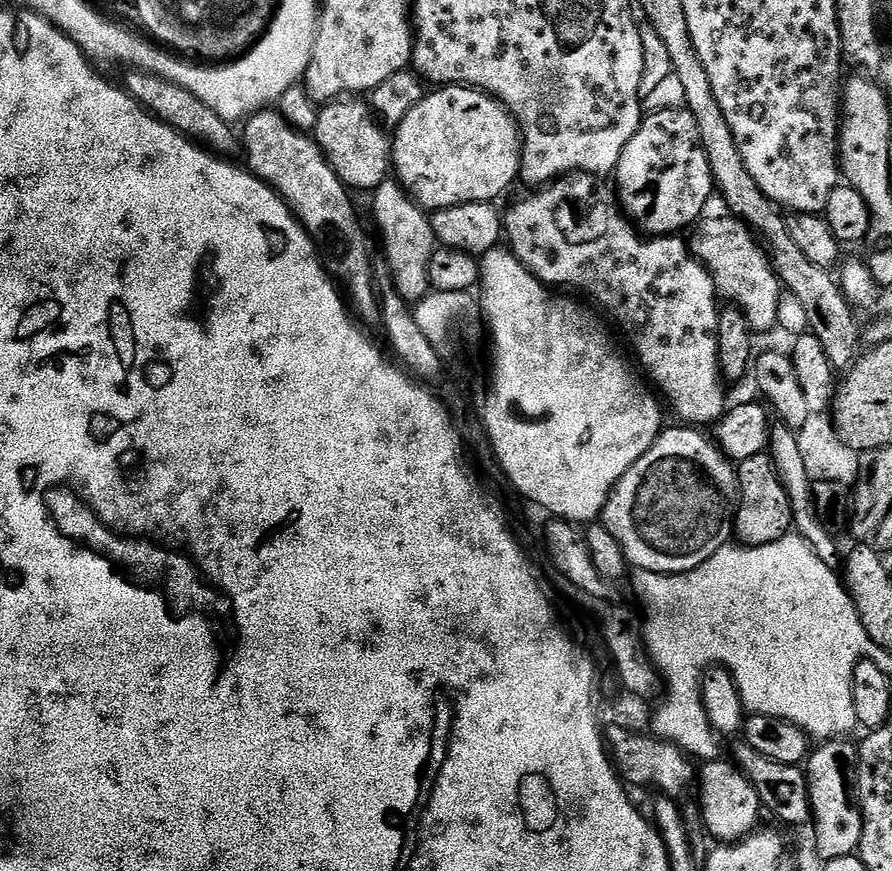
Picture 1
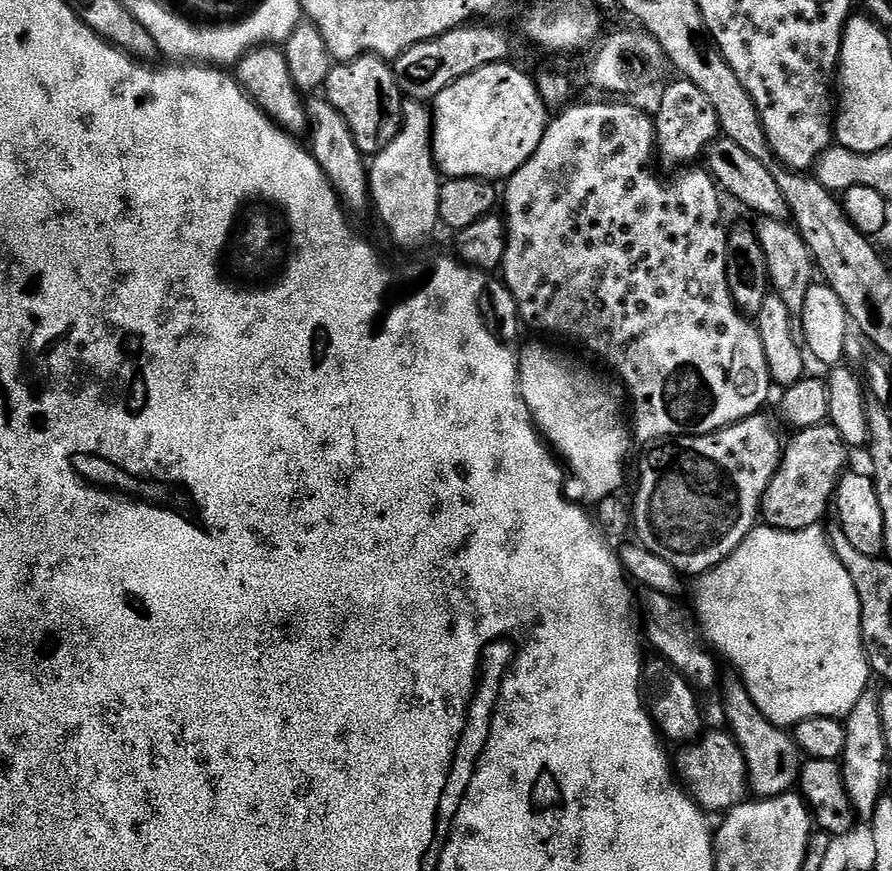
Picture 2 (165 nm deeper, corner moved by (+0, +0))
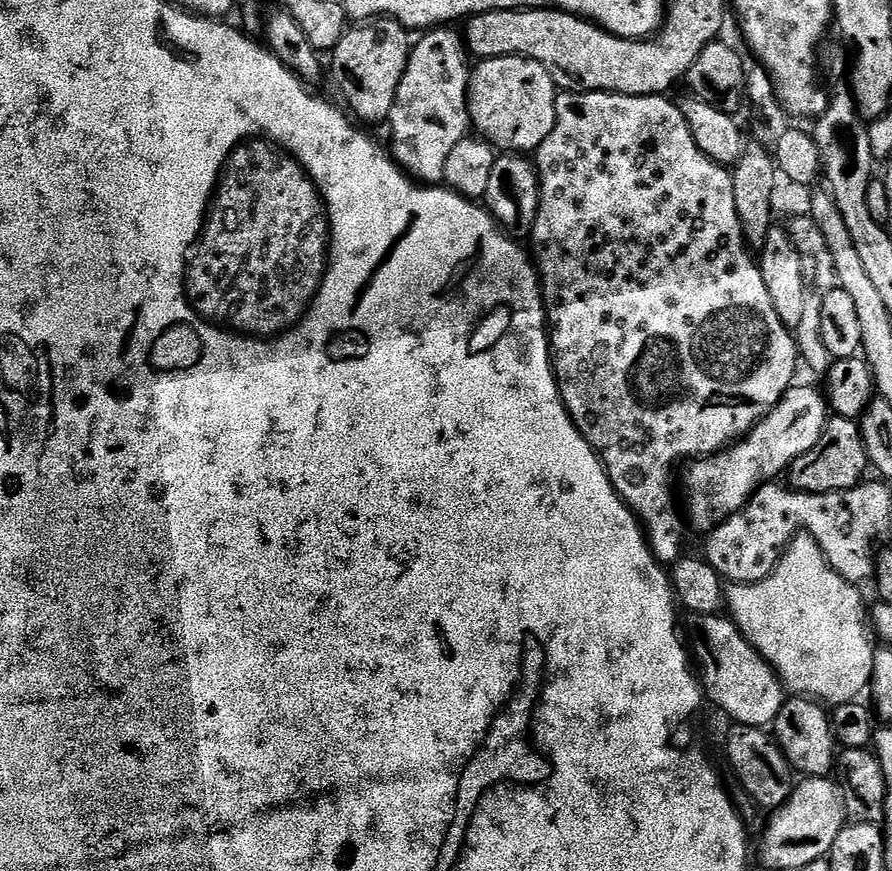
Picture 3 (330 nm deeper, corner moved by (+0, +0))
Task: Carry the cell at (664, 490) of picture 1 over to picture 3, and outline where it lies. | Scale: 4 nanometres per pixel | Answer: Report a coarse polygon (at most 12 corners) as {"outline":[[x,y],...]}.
{"outline":[[789,388],[746,438],[684,472],[707,534],[787,473],[828,425],[821,389]]}

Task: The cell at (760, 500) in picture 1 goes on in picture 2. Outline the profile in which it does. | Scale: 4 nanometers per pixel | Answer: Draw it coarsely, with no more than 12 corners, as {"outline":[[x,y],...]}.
{"outline":[[832,423],[782,448],[764,495],[769,528],[817,527],[849,445]]}

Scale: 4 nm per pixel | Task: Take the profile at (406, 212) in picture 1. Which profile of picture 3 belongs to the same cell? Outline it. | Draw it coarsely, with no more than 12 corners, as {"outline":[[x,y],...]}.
{"outline":[[455,27],[423,33],[398,82],[390,155],[443,181],[469,135],[470,53]]}

